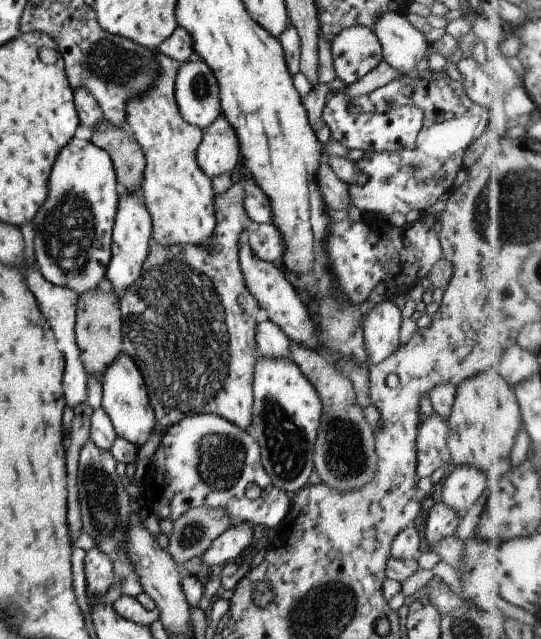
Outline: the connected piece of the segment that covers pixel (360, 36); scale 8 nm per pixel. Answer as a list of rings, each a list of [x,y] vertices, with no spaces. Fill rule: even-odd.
[[[368,26],[342,28],[332,38],[330,48],[336,76],[346,85],[358,82],[383,59],[380,42]]]

